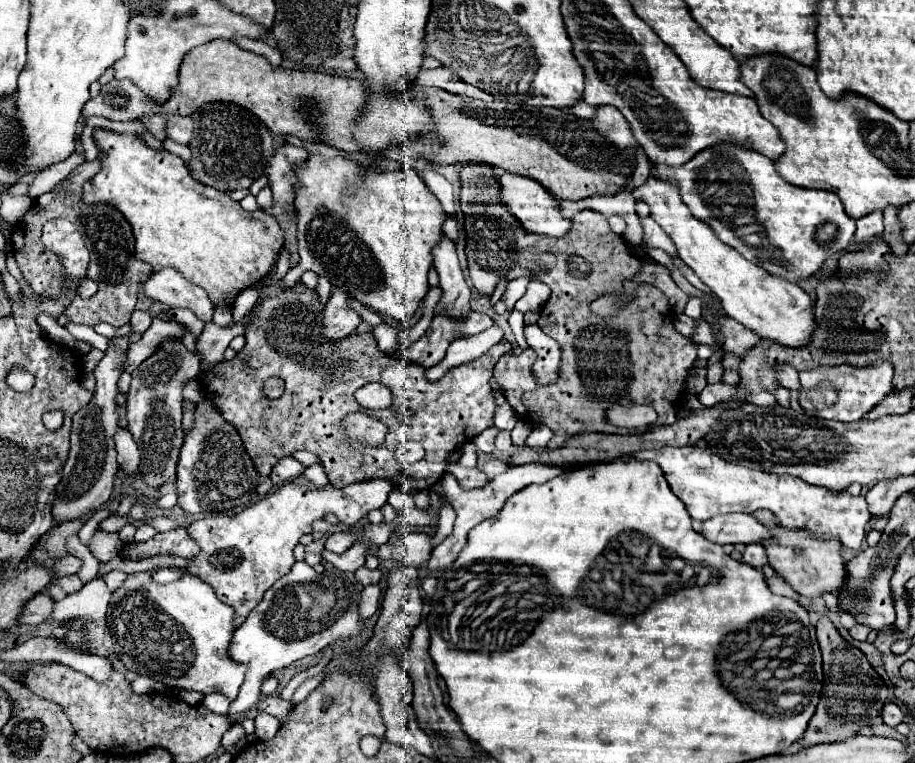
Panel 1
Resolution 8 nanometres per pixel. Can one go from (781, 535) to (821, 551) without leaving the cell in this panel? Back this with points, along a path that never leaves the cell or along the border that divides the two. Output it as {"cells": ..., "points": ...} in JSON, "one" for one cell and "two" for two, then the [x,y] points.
{"cells":"one","points":[[801,540]]}

